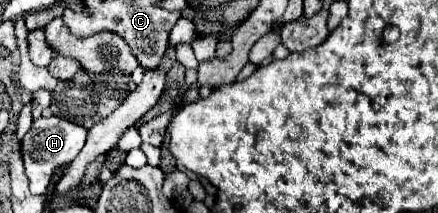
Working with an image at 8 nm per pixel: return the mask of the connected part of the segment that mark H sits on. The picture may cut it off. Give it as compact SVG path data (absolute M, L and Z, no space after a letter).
M49 116L49 118L37 118L33 120L31 130L25 134L25 138L21 140L21 156L23 156L23 164L25 164L25 174L31 182L31 192L33 194L45 194L47 186L51 182L51 176L55 172L55 168L69 164L79 150L85 144L85 136L87 130L79 124L73 124L65 118L57 118L57 116Z

